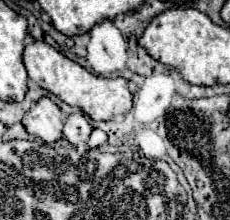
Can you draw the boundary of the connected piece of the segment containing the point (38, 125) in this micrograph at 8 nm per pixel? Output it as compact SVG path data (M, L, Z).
M42 97L32 105L32 109L22 117L22 125L34 137L52 143L62 137L62 111L48 97Z

